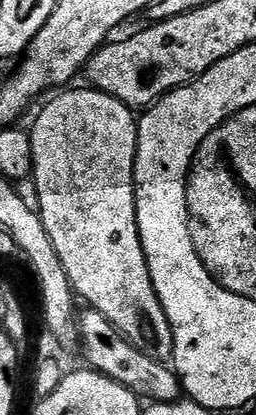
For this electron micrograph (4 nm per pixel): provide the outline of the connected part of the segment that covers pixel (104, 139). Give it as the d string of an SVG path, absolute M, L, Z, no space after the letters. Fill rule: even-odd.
M91 87L84 89L68 89L61 92L56 99L52 100L37 117L34 127L31 126L31 141L33 145L33 165L34 173L32 182L38 190L38 209L44 221L44 229L48 233L48 237L52 241L52 249L56 249L56 257L60 257L60 265L64 267L64 273L68 273L68 281L74 288L75 296L79 300L82 299L93 310L104 313L104 317L108 317L111 323L122 336L136 349L140 349L140 353L146 353L152 359L160 359L163 361L173 360L174 357L174 338L172 337L172 329L168 325L168 317L164 313L164 305L160 305L160 297L156 293L156 289L152 285L152 277L148 269L148 261L144 257L144 249L140 241L140 233L138 232L138 218L136 217L136 201L134 200L134 167L135 154L138 152L138 124L135 112L118 99L112 97L104 91L96 91Z

